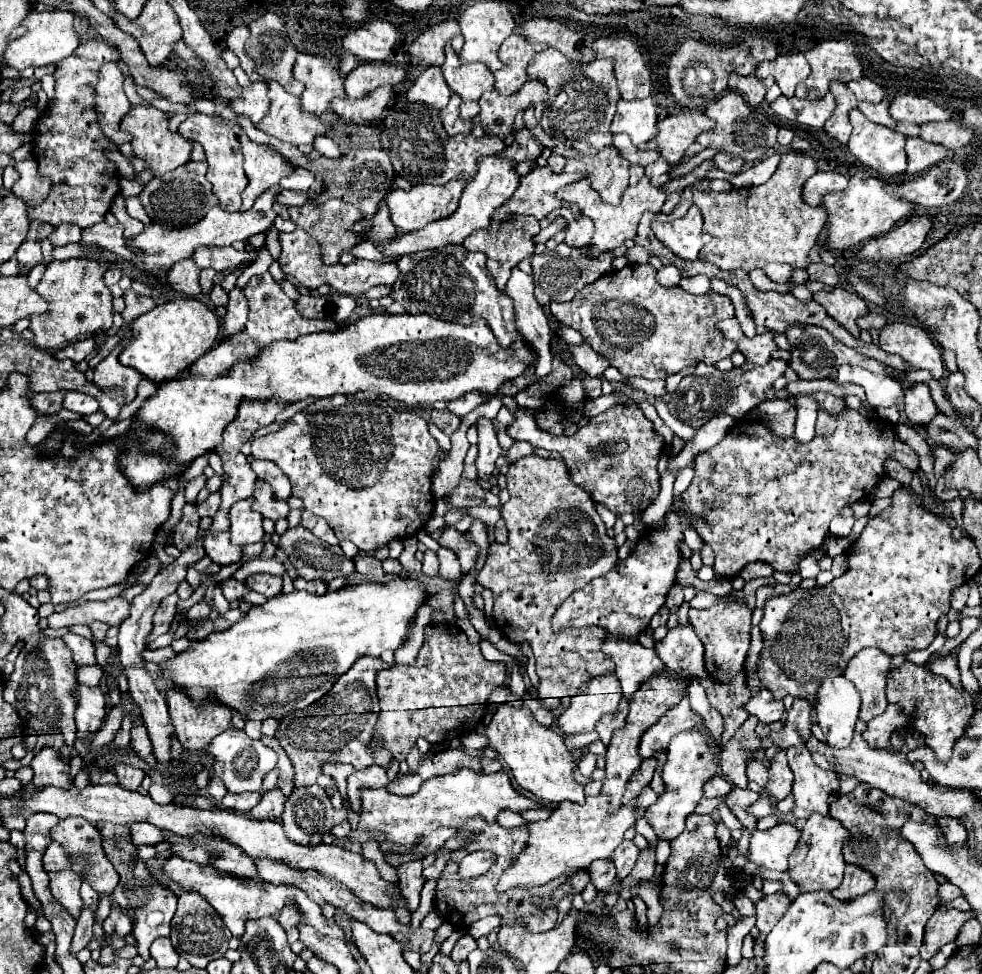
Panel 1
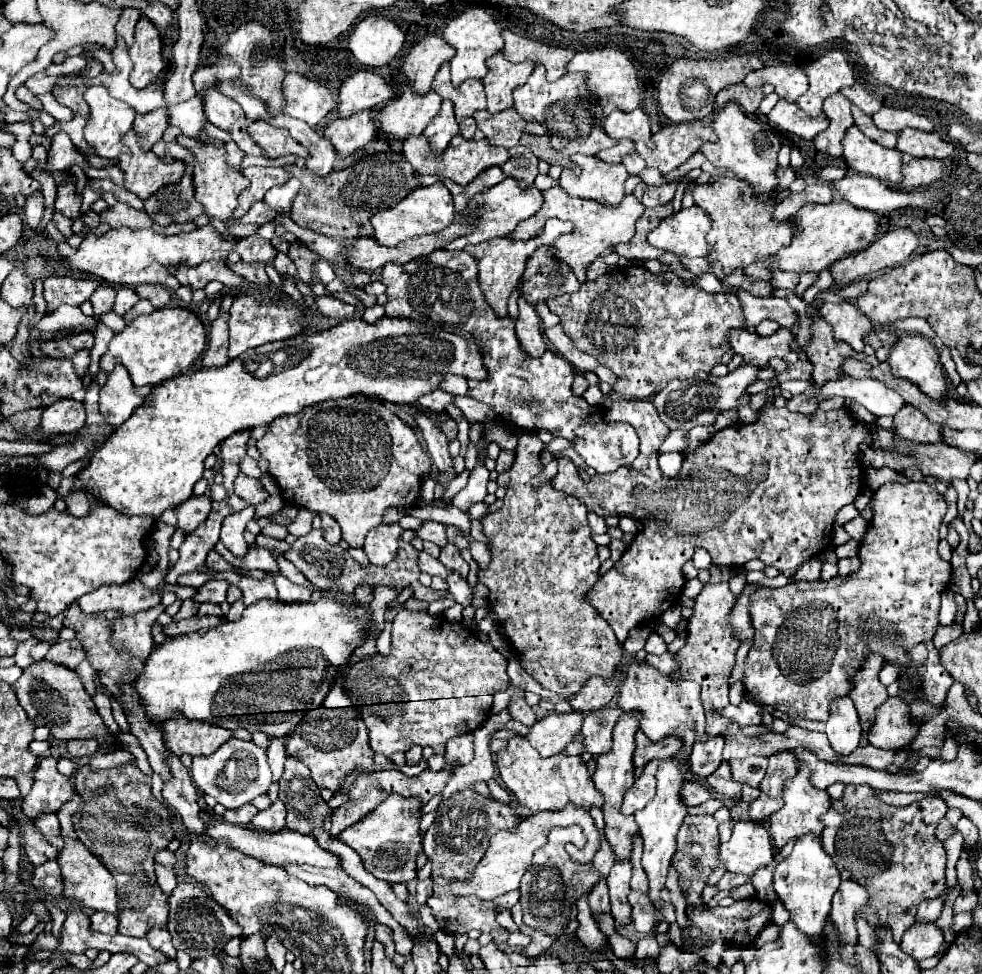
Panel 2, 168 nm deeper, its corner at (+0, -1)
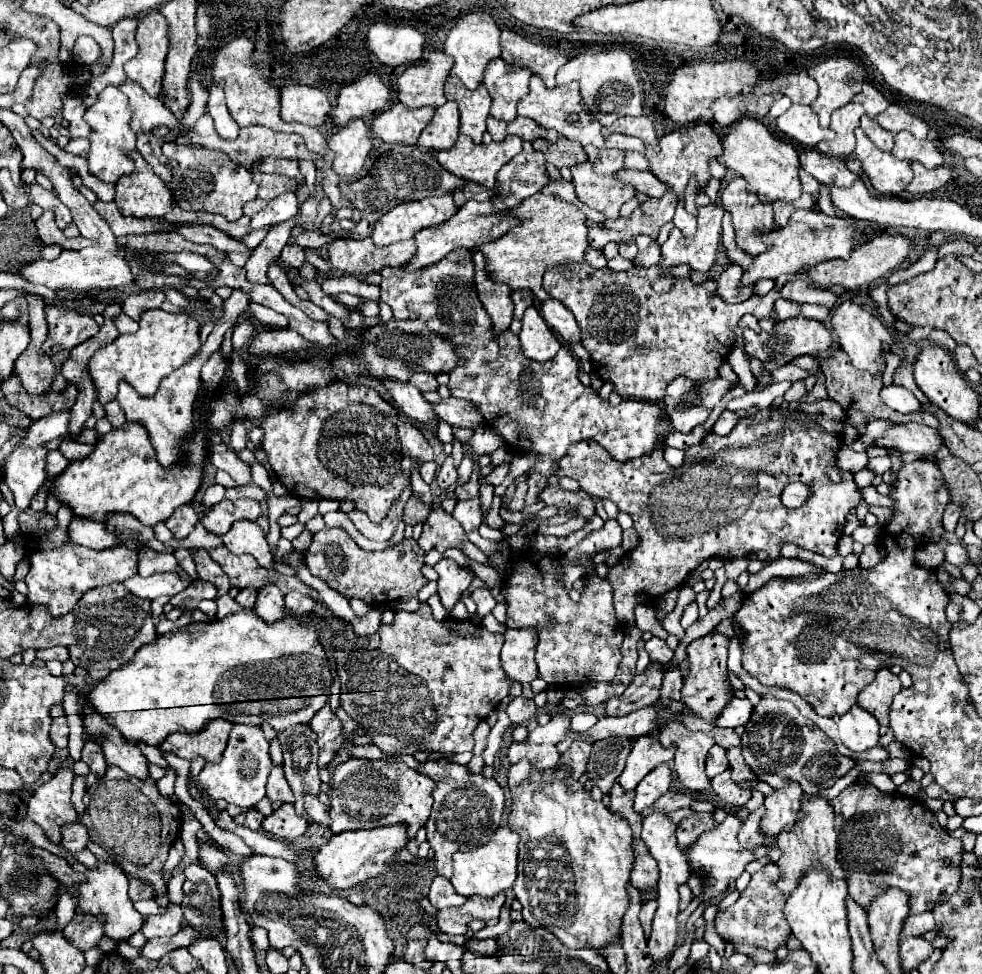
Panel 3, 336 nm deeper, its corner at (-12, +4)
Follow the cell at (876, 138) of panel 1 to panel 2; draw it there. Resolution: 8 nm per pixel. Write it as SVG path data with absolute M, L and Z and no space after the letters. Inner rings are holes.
M853 124L843 138L843 158L849 168L859 174L873 176L887 184L901 182L901 152L897 148L885 148L865 134Z

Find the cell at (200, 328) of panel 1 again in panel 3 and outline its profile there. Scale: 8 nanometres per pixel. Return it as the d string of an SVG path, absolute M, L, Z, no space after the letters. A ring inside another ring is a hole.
M149 309L139 321L139 331L133 335L119 335L113 343L99 349L87 369L91 373L97 399L101 405L117 397L119 381L127 381L141 397L155 395L159 381L171 371L183 367L199 351L199 323L183 313L165 313L163 309Z

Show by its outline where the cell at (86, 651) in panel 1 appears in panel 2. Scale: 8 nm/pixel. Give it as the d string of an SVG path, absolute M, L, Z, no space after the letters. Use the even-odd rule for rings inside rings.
M75 638L75 640L65 640L65 642L53 644L45 658L53 660L53 662L59 662L63 666L69 666L73 670L85 660L85 650L83 650L81 642Z

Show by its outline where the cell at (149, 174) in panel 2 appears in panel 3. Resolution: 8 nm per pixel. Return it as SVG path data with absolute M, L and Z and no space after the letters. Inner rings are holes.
M135 151L135 169L115 187L115 203L123 215L161 219L173 209L169 187L153 173L153 167Z

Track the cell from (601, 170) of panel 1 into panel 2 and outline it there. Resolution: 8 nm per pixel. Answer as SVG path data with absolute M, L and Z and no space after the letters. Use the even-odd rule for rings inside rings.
M573 154L571 160L579 166L577 172L571 168L563 168L559 178L559 186L567 194L619 206L625 196L623 184L629 176L623 164L603 162L597 156L585 154Z

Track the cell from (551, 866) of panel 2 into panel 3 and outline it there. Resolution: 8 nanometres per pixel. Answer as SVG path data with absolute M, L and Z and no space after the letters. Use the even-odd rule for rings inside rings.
M519 761L509 769L511 811L507 827L519 833L519 871L513 885L517 901L523 905L523 921L543 927L553 933L569 949L591 949L603 955L603 949L621 937L623 915L629 907L629 875L633 869L633 837L631 827L621 817L615 817L601 801L595 801L579 781L565 777L561 781L541 781L543 771L537 771L529 761ZM551 883L553 891L547 891ZM623 885L623 891L621 891Z

